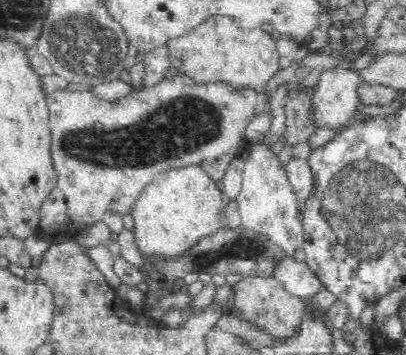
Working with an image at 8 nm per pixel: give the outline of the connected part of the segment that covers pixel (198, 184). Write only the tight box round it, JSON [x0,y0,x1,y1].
[131,163,222,254]

